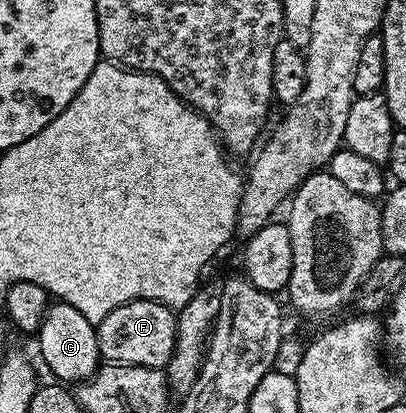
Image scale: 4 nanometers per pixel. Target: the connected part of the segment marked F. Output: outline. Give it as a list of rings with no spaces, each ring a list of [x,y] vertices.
[[[144,298],[113,308],[97,323],[100,355],[111,364],[163,370],[174,354],[176,315],[171,307]]]

